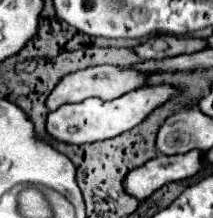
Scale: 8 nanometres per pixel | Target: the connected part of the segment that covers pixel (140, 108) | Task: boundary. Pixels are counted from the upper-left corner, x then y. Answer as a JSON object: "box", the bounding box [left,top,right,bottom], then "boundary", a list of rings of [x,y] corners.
{"box":[46,84,178,144],"boundary":[[[158,84],[158,86],[144,86],[132,92],[122,94],[116,100],[102,102],[96,98],[88,98],[78,104],[64,104],[58,110],[48,114],[46,130],[52,138],[68,142],[68,144],[86,144],[86,142],[98,142],[98,140],[108,140],[118,134],[124,134],[138,124],[142,124],[156,108],[164,106],[166,102],[174,100],[178,96],[178,88],[170,84]]]}

